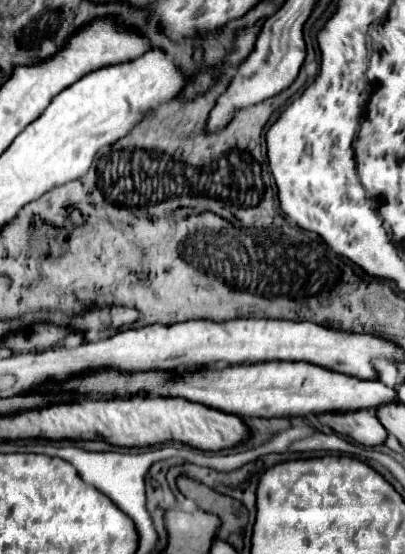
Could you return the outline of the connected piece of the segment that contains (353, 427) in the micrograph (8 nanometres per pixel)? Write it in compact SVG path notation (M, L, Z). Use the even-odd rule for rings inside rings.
M370 410L362 412L322 412L322 416L316 416L318 428L330 428L342 436L354 438L358 444L364 446L376 446L384 444L388 432L378 422L376 414Z

